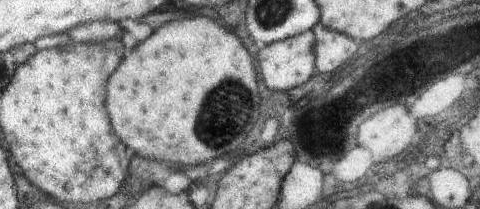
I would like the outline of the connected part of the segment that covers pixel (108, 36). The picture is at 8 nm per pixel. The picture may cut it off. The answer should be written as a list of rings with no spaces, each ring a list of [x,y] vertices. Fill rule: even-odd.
[[[109,20],[85,22],[67,30],[67,37],[71,42],[94,44],[99,42],[109,43],[115,37],[120,39],[124,32],[119,23]]]

